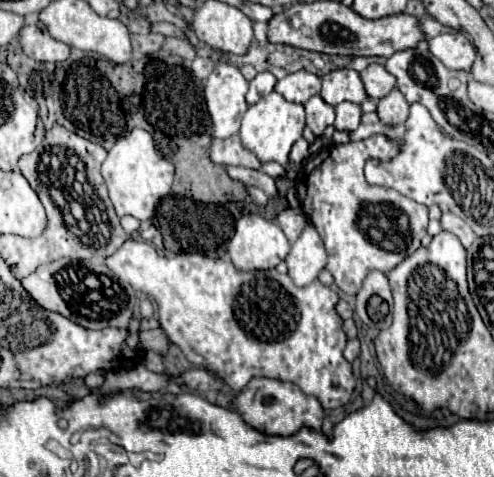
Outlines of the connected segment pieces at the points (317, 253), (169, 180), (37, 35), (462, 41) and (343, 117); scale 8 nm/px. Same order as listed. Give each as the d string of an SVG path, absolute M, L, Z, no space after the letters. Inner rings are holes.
M307 224L297 242L291 244L291 252L285 262L289 266L289 276L297 286L307 286L317 280L319 272L327 264L327 252L313 224Z
M133 128L129 136L123 136L115 142L103 162L101 174L109 188L109 198L115 206L115 212L119 216L135 216L137 220L149 220L159 200L169 196L173 184L173 164L157 152L151 134L143 128Z
M27 22L21 28L17 42L27 56L39 62L63 62L69 58L69 46L55 40L41 22Z
M461 32L439 34L429 40L429 50L437 56L449 70L471 70L475 60L473 44Z
M341 102L335 106L335 128L337 130L343 130L343 132L351 132L359 126L359 120L361 120L361 106L355 104L355 102Z

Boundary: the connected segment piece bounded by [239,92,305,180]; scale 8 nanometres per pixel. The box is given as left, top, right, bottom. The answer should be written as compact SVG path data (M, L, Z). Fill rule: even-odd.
M271 92L265 98L261 98L257 104L249 106L249 110L243 116L239 134L241 134L243 146L249 148L261 162L279 162L285 168L287 180L295 180L297 172L289 162L289 152L291 152L291 146L301 138L303 128L305 128L303 106L287 102L281 94Z

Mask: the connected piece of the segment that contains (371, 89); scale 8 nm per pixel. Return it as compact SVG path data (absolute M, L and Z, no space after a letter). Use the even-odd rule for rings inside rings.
M369 64L361 72L361 80L365 84L365 92L375 100L383 98L395 88L395 78L381 64Z

